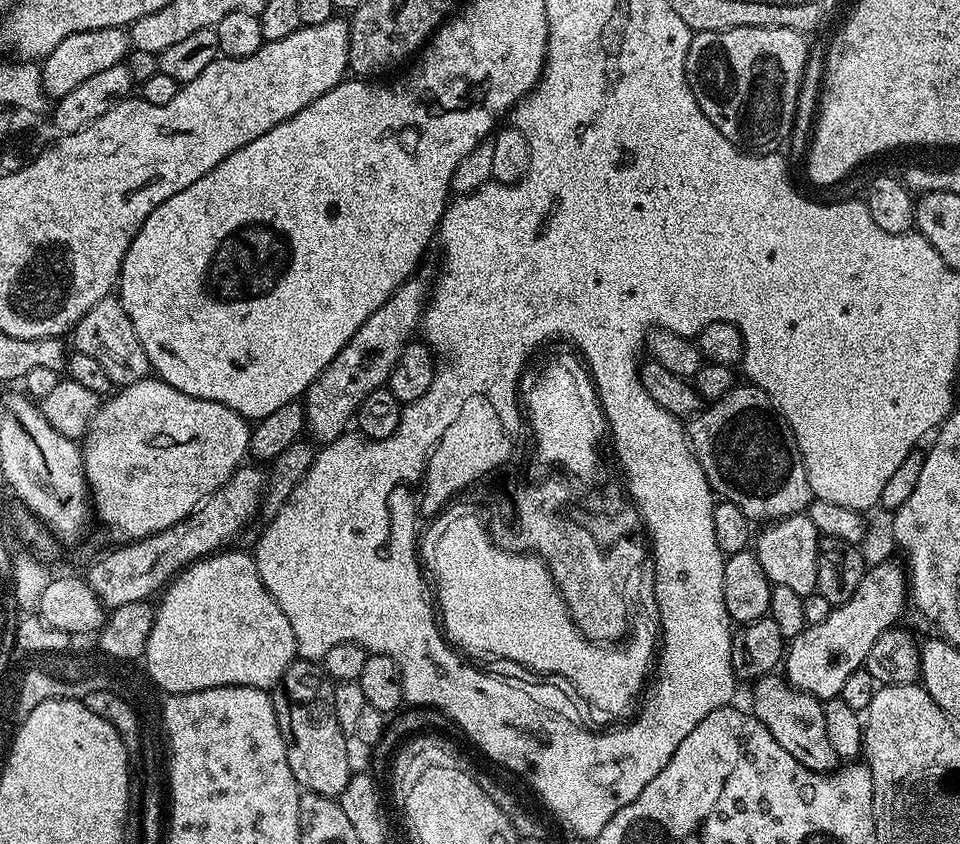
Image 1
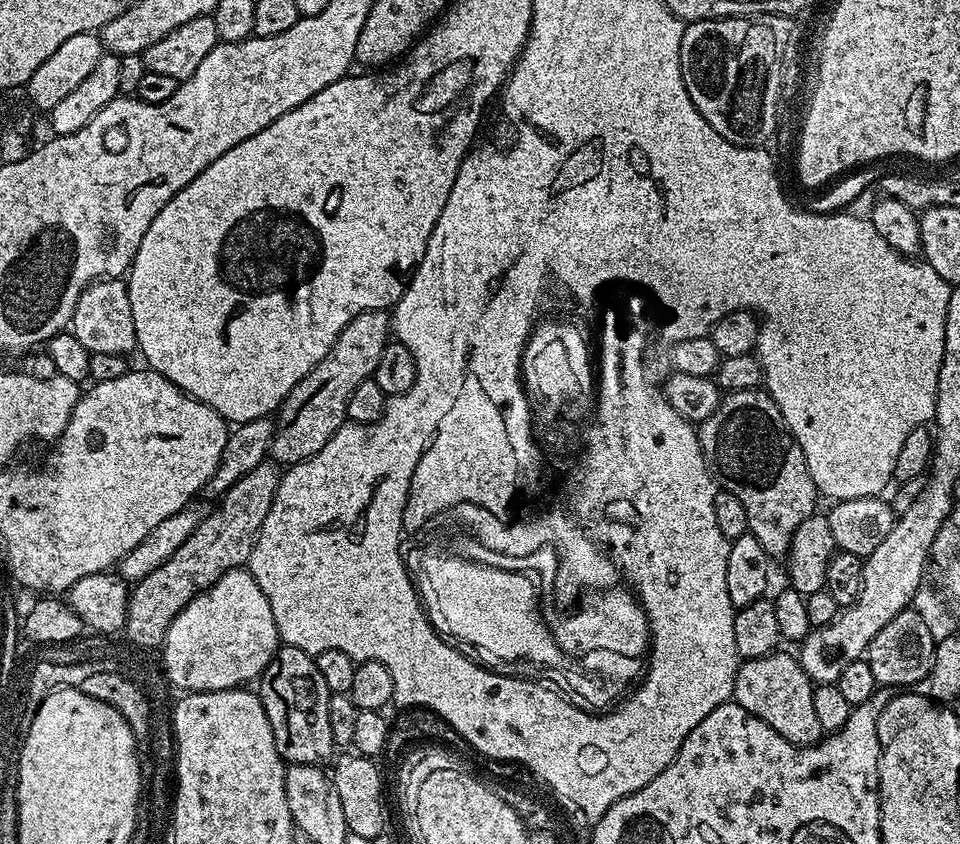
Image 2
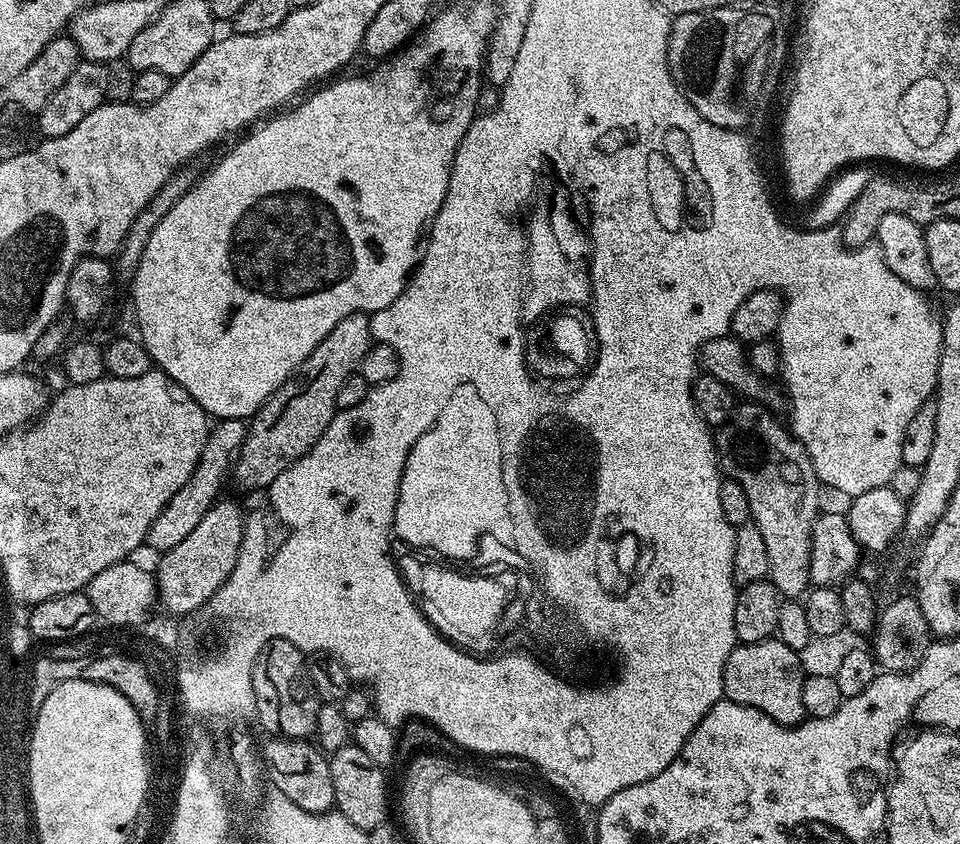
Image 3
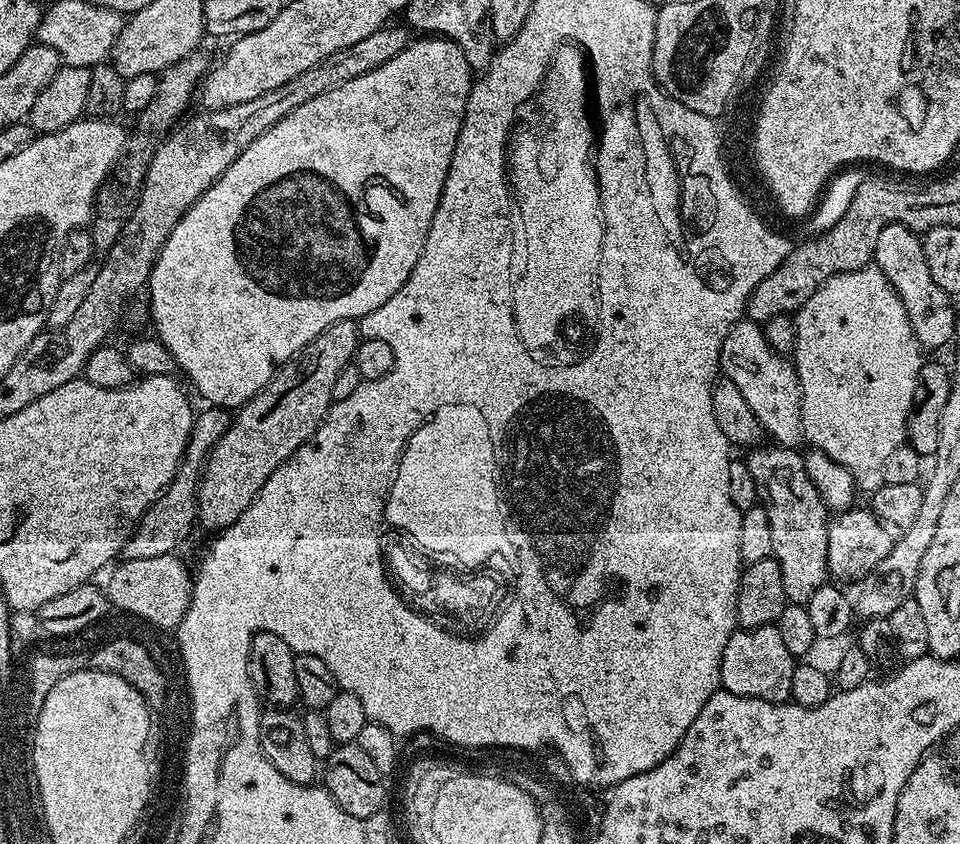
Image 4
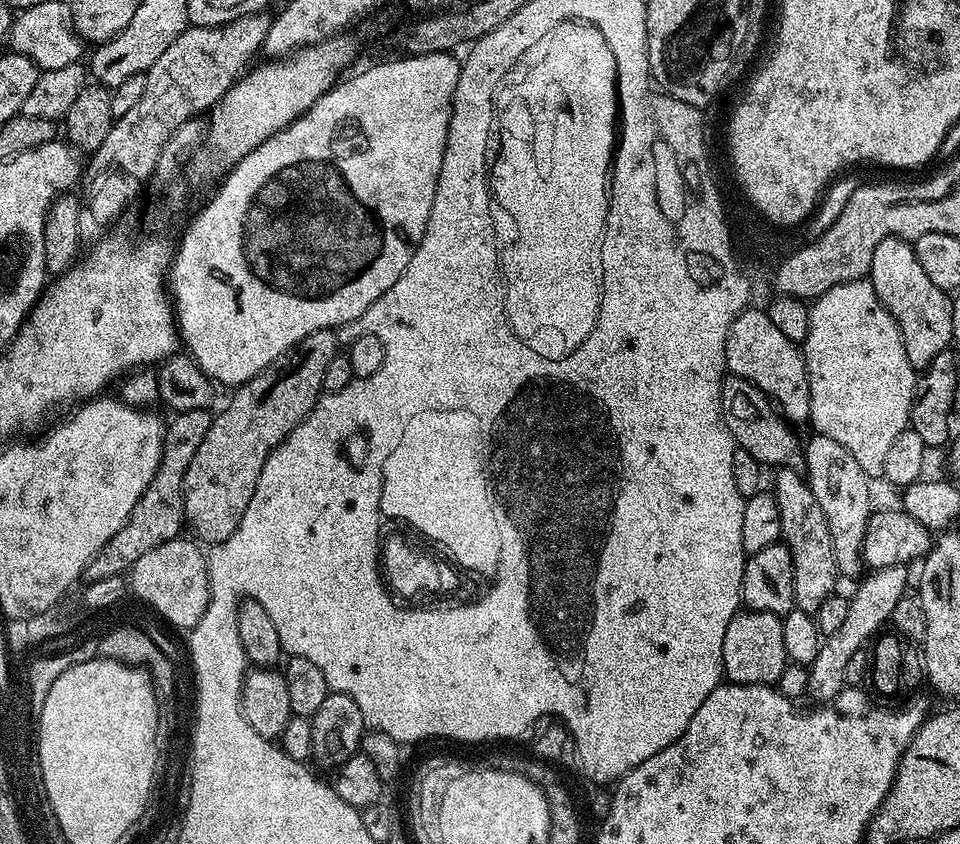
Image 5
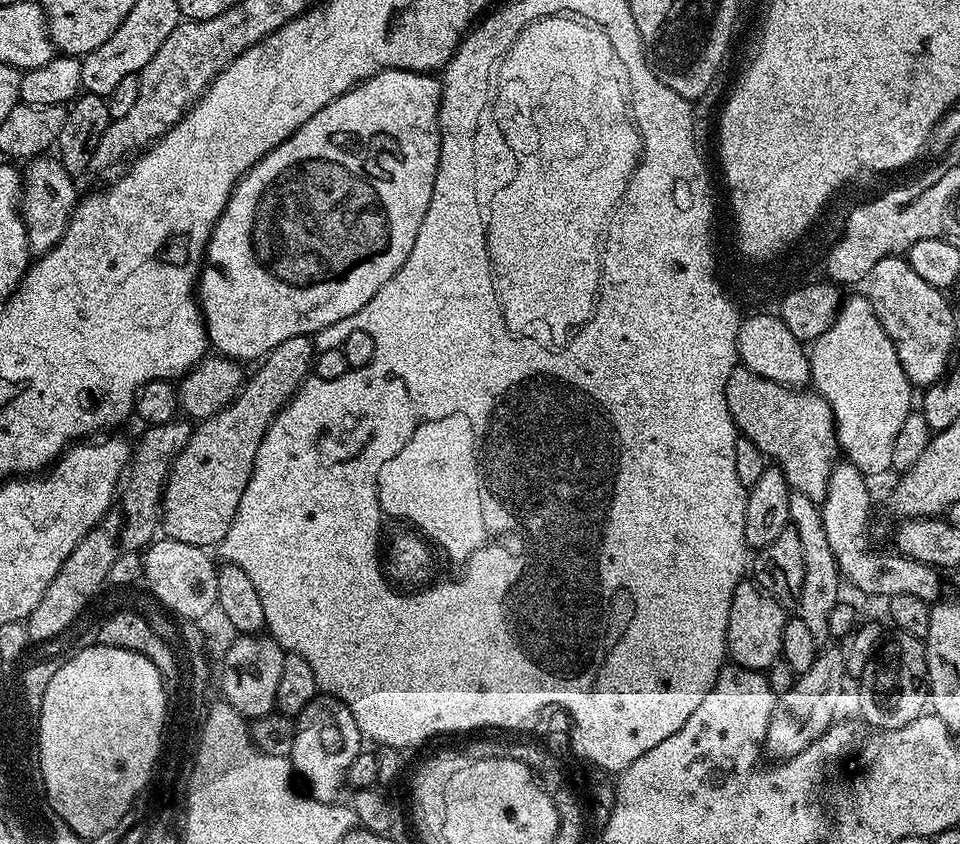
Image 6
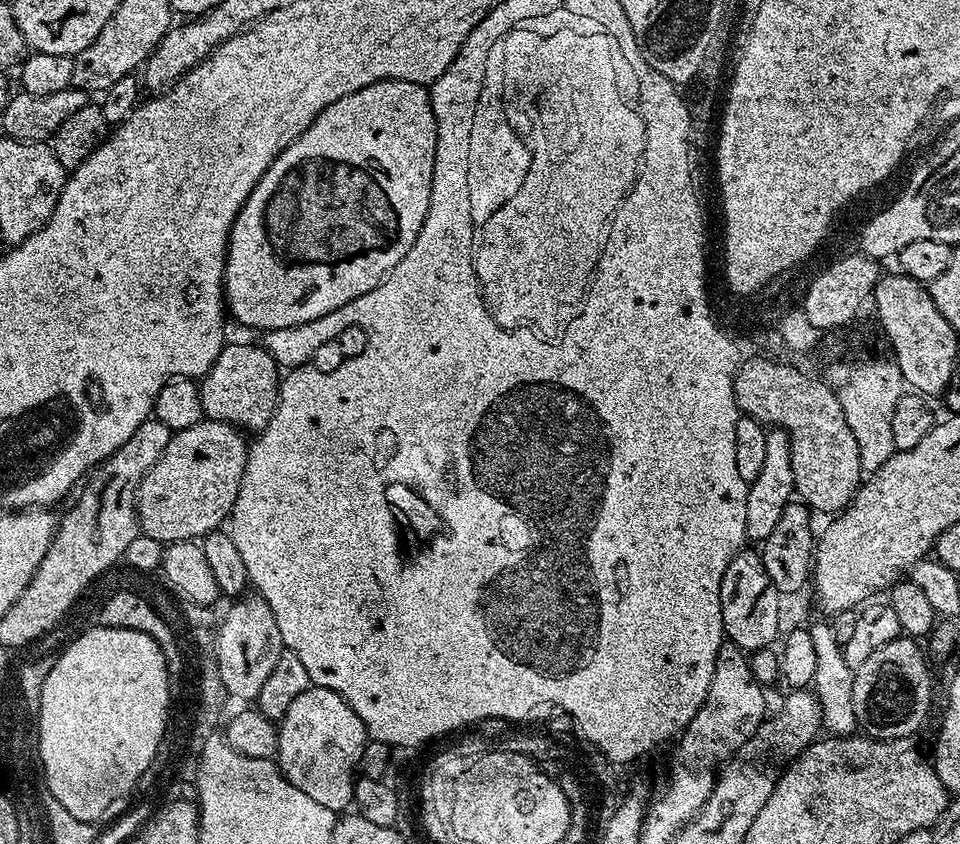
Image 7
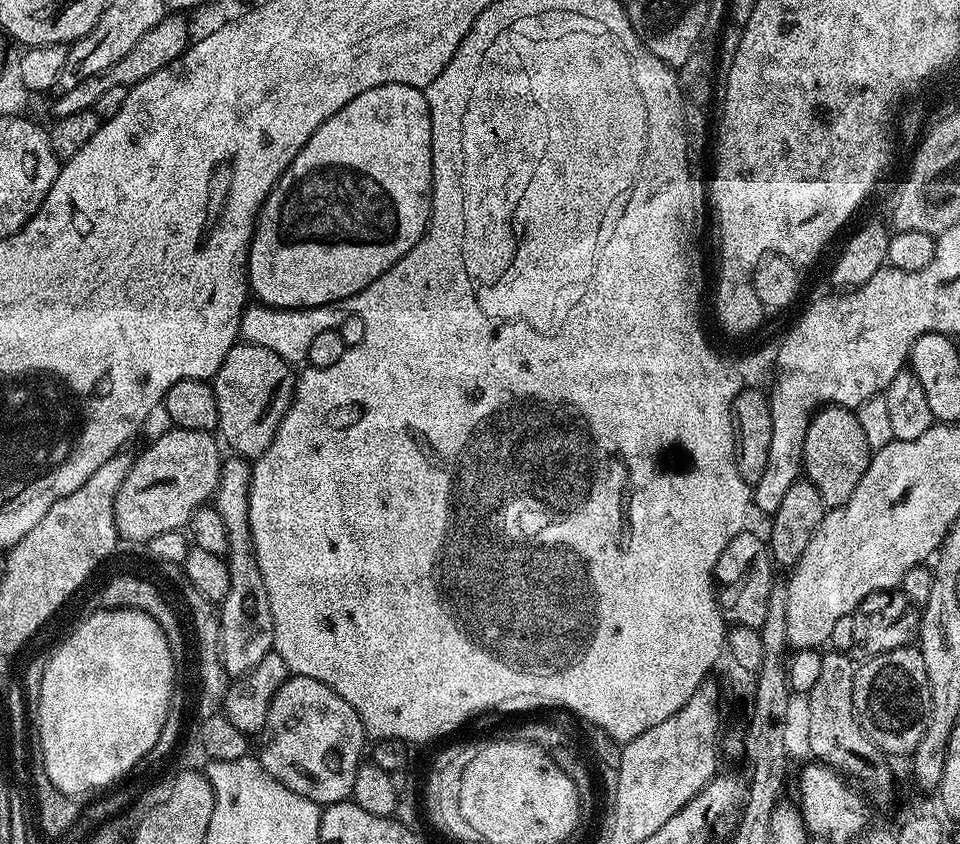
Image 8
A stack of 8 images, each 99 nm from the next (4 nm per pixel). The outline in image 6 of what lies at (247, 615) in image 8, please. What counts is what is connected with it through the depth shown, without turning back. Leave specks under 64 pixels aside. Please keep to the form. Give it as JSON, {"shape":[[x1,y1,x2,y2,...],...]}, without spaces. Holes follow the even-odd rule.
{"shape":[[240,634,237,640,225,650,228,661,224,664,224,673,219,673,218,684,224,691,223,699,239,716,249,721,263,716,273,715,278,694,278,682,282,682,282,666,285,651,277,640,268,634]]}

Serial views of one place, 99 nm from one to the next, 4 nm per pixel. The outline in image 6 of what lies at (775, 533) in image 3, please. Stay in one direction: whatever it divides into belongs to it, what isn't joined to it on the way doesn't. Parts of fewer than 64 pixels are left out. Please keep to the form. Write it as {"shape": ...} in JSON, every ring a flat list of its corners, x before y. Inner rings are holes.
{"shape":[[792,492,790,495,790,514,788,515,790,526,798,530,798,538,802,542,802,562,804,563,804,577,802,578,802,590,798,601,798,619,806,622,810,634,818,642,829,639,830,610,834,610,836,604,841,603,840,584,842,577,840,567,834,558,834,550,830,550,830,542,826,539,826,526,822,522,820,513,821,505,815,500,806,498,806,494]]}

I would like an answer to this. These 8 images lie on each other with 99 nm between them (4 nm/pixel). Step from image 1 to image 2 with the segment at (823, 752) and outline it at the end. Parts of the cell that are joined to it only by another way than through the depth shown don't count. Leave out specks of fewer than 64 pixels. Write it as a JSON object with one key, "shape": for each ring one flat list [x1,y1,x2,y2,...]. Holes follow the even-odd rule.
{"shape":[[777,650,762,658,745,660,737,667,732,700,754,718,762,718,770,730,782,734,786,742,807,746,821,739,822,729,814,710,814,682,806,674,799,659,785,650]]}

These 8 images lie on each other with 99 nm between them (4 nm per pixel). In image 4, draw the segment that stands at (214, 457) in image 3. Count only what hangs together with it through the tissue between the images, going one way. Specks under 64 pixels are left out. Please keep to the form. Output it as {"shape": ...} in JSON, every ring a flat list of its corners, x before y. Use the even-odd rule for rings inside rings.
{"shape":[[215,406,205,407,205,412,192,421,192,433,184,451,184,459,180,462,180,469,174,474,172,483,168,485,167,492,163,492,153,504,148,507,146,514,136,525,132,537,124,544,122,553,124,560,137,560,138,558,158,558,170,556,177,551,176,547,187,538,198,524,198,497,200,494,200,478,204,465,212,454,212,448,226,434,232,424,229,409]]}

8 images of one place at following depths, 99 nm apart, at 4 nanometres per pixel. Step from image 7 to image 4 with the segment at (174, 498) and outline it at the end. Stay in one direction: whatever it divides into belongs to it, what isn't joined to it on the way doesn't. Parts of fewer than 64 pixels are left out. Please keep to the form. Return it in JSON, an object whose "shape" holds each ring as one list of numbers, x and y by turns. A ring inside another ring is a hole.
{"shape":[[357,321,334,322,232,416,232,424,212,448,200,478,198,524,201,529,223,530,238,522,262,490,266,478,318,430,334,403,334,378,342,374,347,364,353,363,361,339]]}

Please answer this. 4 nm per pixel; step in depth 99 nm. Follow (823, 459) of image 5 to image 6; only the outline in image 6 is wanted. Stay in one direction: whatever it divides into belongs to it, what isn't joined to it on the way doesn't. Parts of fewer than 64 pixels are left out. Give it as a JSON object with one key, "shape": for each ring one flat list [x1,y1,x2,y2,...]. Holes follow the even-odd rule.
{"shape":[[847,462,837,463,836,469,830,474,830,482,826,490,826,498,822,502,820,513,822,522,826,526,826,539,830,542,830,550,834,550,834,558,840,567,840,575,848,580,860,592,868,596,884,596,891,598,898,594,911,594,913,598,922,598,930,606,941,599,940,576,941,573,930,564,923,564,917,560,911,560,909,556,891,554,883,556,880,552,868,552,868,515,872,512,872,492,868,489,869,481,864,473,858,470,858,466]]}

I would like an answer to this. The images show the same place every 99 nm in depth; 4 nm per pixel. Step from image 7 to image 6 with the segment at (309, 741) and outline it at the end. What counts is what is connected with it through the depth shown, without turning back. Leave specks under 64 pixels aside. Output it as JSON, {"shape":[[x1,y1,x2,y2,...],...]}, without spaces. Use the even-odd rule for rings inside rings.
{"shape":[[317,695,295,717,296,733,290,763,293,773,308,783,307,791,312,799,323,804,335,804,341,799,340,791,346,788,350,762,362,751,362,737,356,716,344,705,343,700,332,696]]}

